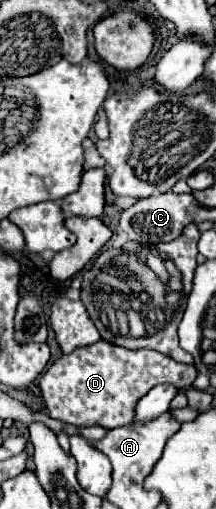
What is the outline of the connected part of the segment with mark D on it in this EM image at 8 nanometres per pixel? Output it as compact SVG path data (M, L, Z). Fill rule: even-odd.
M99 340L91 346L75 348L71 354L63 354L39 380L39 388L43 394L43 400L47 404L47 412L53 418L59 418L67 424L75 426L89 426L89 424L103 424L107 428L125 426L131 422L133 406L137 398L147 394L155 384L173 384L177 390L187 390L193 380L197 378L195 366L179 364L173 358L157 352L157 350L127 350L115 344L109 344L105 340Z

